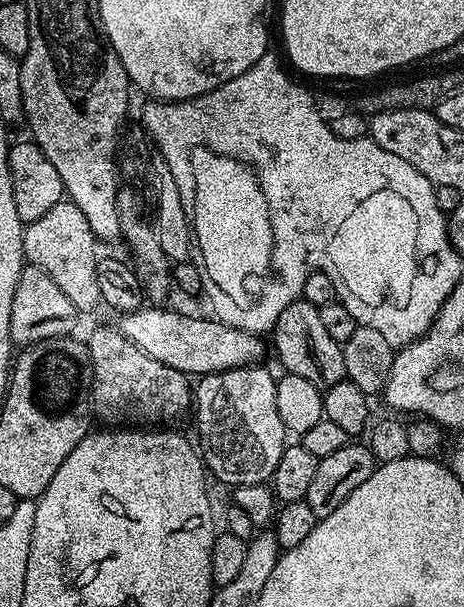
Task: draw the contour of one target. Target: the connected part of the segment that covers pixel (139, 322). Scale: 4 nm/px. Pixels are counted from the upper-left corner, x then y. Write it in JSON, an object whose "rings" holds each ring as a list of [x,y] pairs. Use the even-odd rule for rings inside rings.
{"rings":[[[141,307],[125,313],[119,319],[118,328],[150,359],[158,359],[158,363],[166,363],[166,367],[174,367],[189,375],[205,373],[221,373],[231,369],[246,369],[255,365],[264,353],[264,345],[259,336],[223,325],[218,319],[207,321],[204,317],[187,317],[184,313],[175,313],[168,307]]]}

